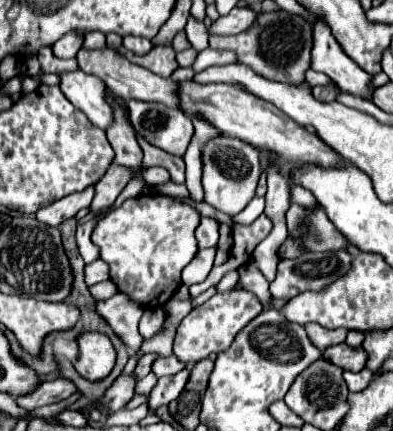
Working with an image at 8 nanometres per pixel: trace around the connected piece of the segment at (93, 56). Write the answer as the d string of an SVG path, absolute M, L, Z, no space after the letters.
M80 50L76 54L76 60L78 60L78 66L82 72L96 74L98 78L102 78L106 82L108 90L122 96L124 100L136 98L136 100L146 100L146 102L160 102L160 104L166 104L170 108L180 108L180 96L178 96L180 86L178 86L178 82L156 76L154 72L150 72L138 64L128 62L128 58L118 54L118 52L112 52L112 50L92 50L92 52Z

